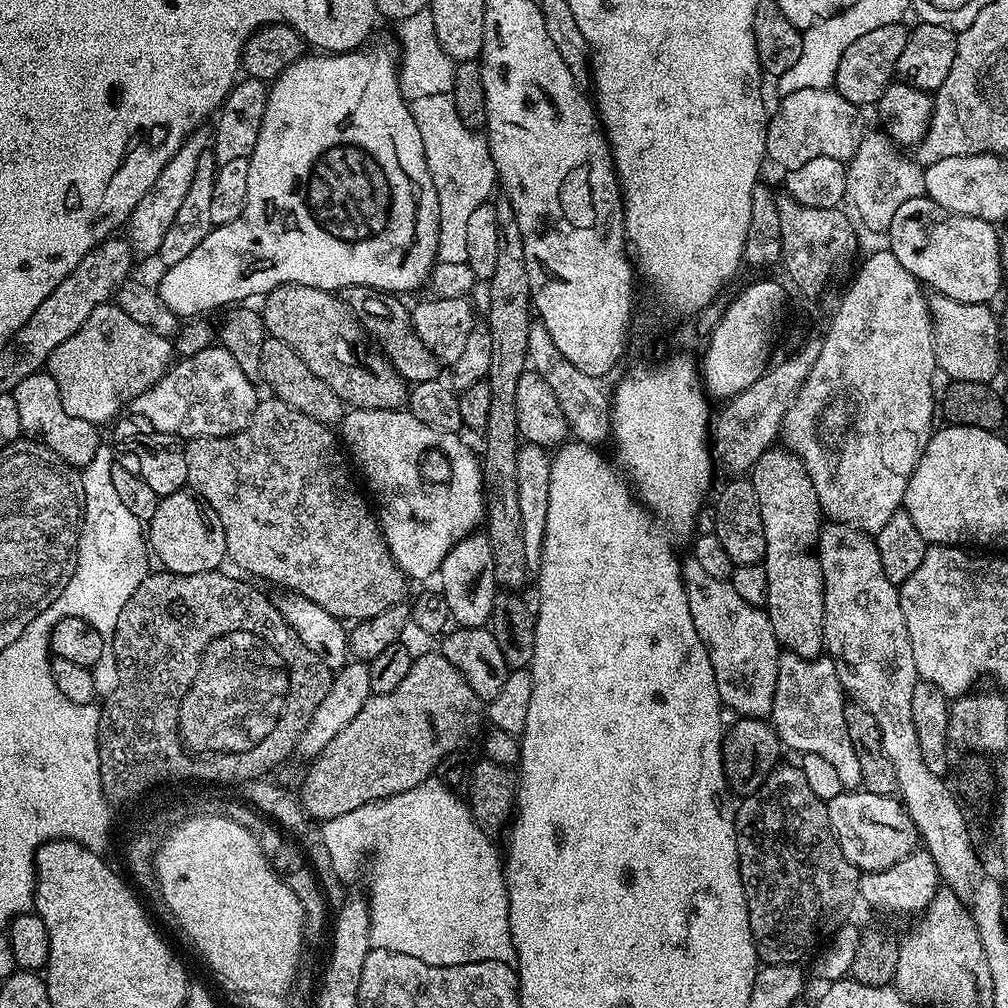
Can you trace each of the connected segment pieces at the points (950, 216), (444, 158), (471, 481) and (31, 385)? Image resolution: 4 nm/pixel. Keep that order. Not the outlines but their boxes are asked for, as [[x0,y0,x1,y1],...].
[[886,196,1006,304],[410,92,497,264],[338,408,487,581],[10,370,102,470]]

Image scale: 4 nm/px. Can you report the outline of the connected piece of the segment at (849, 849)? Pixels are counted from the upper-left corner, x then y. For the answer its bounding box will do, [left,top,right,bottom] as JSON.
[827,790,918,873]

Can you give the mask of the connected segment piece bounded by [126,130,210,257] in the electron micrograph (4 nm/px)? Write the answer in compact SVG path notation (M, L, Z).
M197 130L185 139L174 154L174 158L166 162L162 174L158 174L152 189L144 195L142 202L138 202L138 206L134 206L132 217L128 219L126 225L126 239L132 245L132 251L137 257L155 257L159 253L162 238L166 238L166 230L170 230L170 222L174 222L174 217L178 214L183 199L186 198L186 190L190 190L194 182L194 170L198 170L198 158L209 147L209 137L204 137L202 133L203 131Z

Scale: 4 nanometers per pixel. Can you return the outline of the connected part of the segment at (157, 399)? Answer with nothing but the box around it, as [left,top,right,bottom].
[130,346,257,442]

